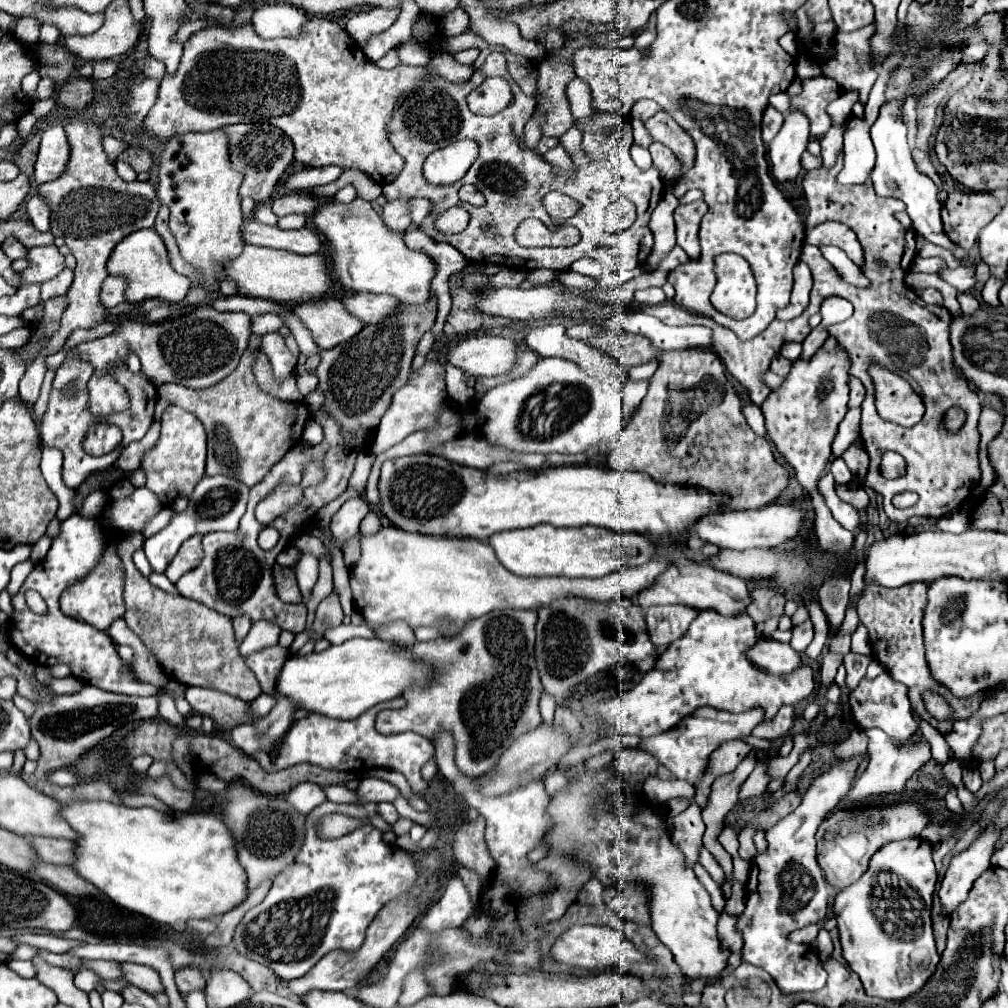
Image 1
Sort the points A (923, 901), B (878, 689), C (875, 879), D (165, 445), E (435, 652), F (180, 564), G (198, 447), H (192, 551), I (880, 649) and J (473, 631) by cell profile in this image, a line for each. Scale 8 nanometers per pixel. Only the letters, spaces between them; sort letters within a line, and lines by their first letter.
A C
B
D G
E J
F H
I

